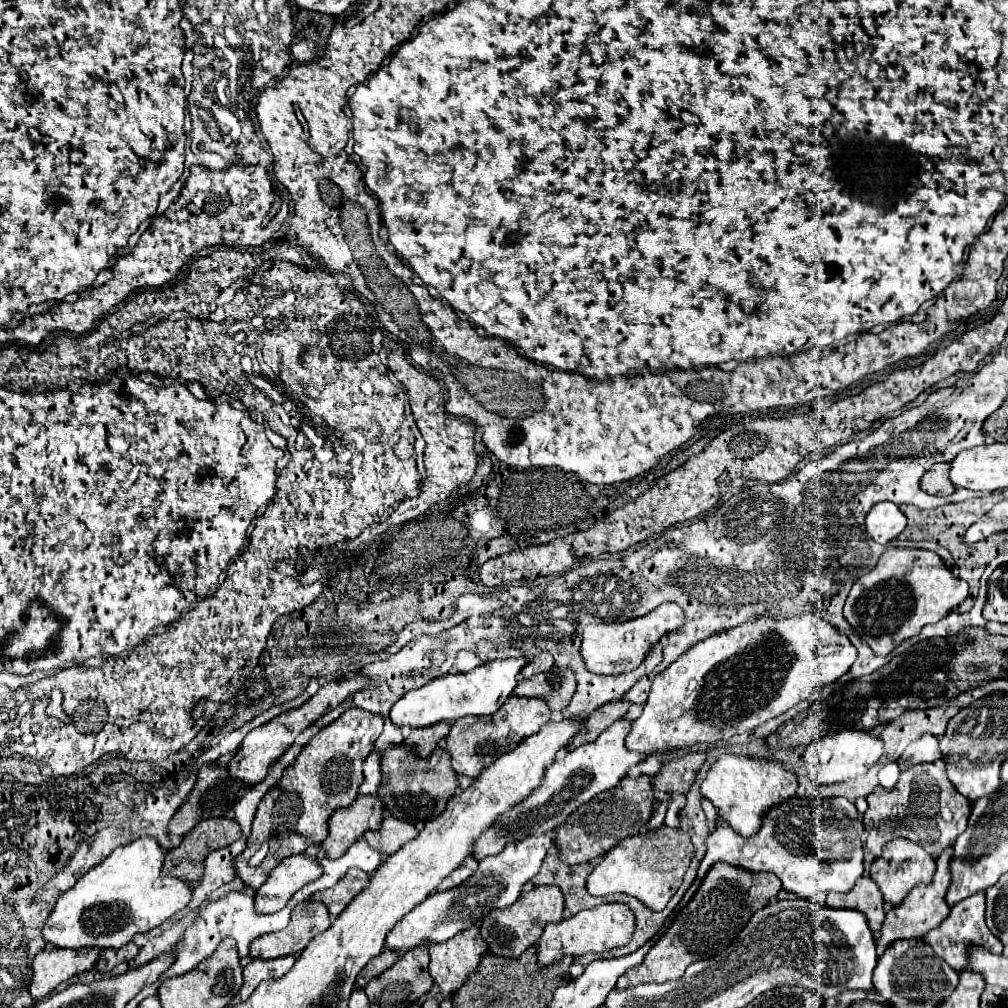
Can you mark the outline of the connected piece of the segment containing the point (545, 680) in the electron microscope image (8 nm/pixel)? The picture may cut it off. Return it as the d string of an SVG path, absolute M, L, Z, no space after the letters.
M554 666L548 672L542 672L538 676L532 676L528 680L520 680L514 688L514 696L526 696L526 698L542 698L546 700L548 708L552 712L562 712L576 688L574 674L568 668Z

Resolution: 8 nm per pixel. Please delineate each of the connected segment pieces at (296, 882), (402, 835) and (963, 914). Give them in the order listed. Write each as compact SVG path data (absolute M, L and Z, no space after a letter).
M290 856L270 872L266 884L258 888L254 896L254 910L262 914L274 914L286 906L296 890L304 884L316 880L322 874L322 868L316 858L308 856Z
M388 816L388 818L384 818L384 822L378 830L366 832L364 838L374 850L378 850L380 854L390 856L396 850L400 850L414 836L418 836L418 830L412 824L396 820L394 816Z
M984 892L968 896L966 900L962 900L962 902L958 902L958 904L952 906L950 916L938 928L930 930L924 936L924 942L932 946L932 950L934 950L936 956L940 956L942 960L946 960L958 972L962 972L962 968L966 966L966 948L970 944L982 944L992 954L1000 954L1002 952L1002 942L996 936L992 936L992 932L988 930L988 926L984 922L984 910L986 910L986 894Z

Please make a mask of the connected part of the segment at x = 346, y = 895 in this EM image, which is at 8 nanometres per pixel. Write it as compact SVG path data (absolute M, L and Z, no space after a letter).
M350 868L350 872L338 880L338 884L334 884L334 888L328 890L320 890L312 896L312 900L324 902L328 906L330 918L334 920L344 908L346 904L368 884L368 874L362 872L360 868Z

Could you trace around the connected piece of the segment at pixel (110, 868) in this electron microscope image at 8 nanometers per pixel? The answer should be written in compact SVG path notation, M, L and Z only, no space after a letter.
M142 836L130 844L118 846L106 860L90 868L72 888L58 896L54 910L50 912L46 924L42 926L42 936L48 944L56 948L120 948L132 940L138 932L148 932L160 926L166 918L182 910L190 902L190 886L188 882L174 880L162 874L164 850L150 836Z

